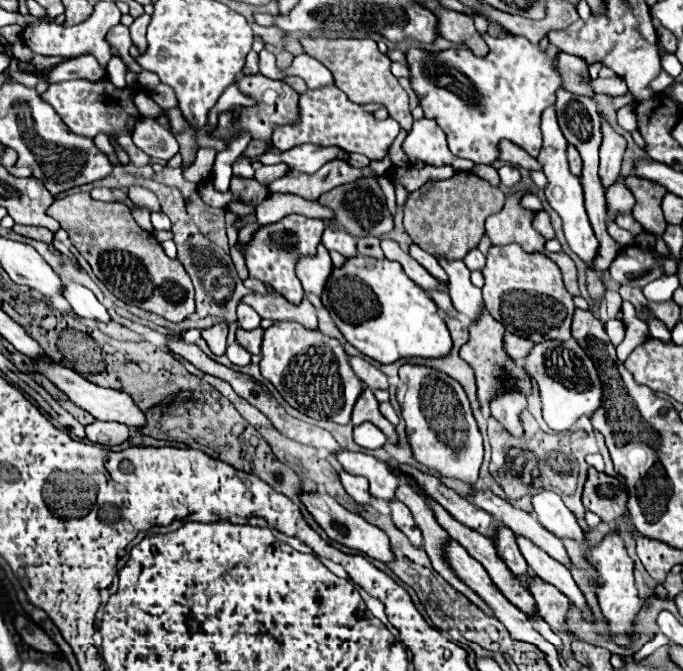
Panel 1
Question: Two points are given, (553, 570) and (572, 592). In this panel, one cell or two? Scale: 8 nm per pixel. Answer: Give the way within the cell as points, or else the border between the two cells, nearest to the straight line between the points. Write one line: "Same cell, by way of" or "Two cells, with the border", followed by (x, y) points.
Same cell, by way of (566, 580)

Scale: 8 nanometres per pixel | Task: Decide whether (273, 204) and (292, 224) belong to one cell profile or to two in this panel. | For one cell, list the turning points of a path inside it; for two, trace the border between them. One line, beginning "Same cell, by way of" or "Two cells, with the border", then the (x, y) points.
Two cells, with the border (260, 227), (272, 226), (274, 223), (278, 223), (278, 221), (284, 219), (286, 215), (291, 214), (300, 214), (304, 215), (304, 217), (324, 220)

